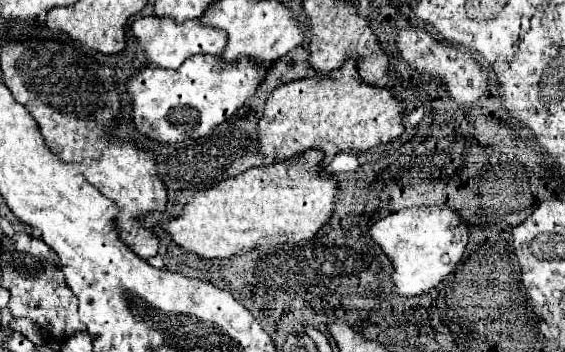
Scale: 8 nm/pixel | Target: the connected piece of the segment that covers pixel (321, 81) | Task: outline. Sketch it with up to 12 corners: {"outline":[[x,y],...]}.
{"outline":[[356,62],[272,90],[260,154],[362,152],[404,132],[404,106]]}

